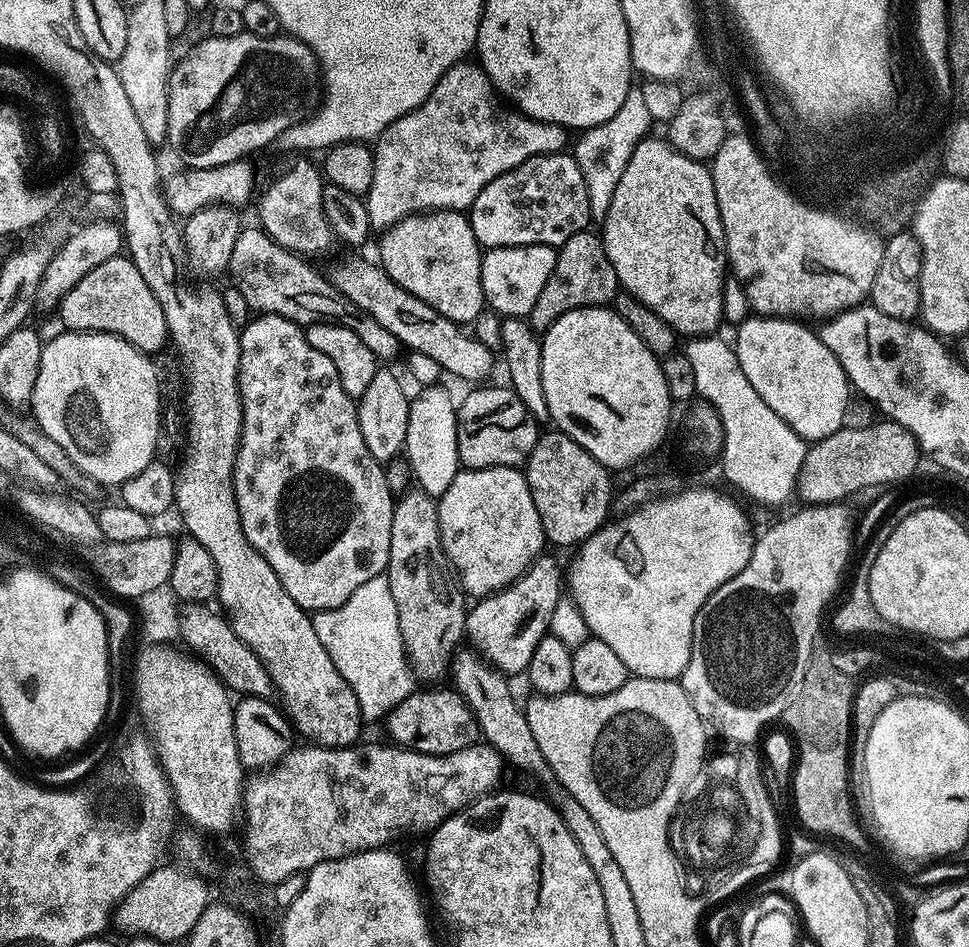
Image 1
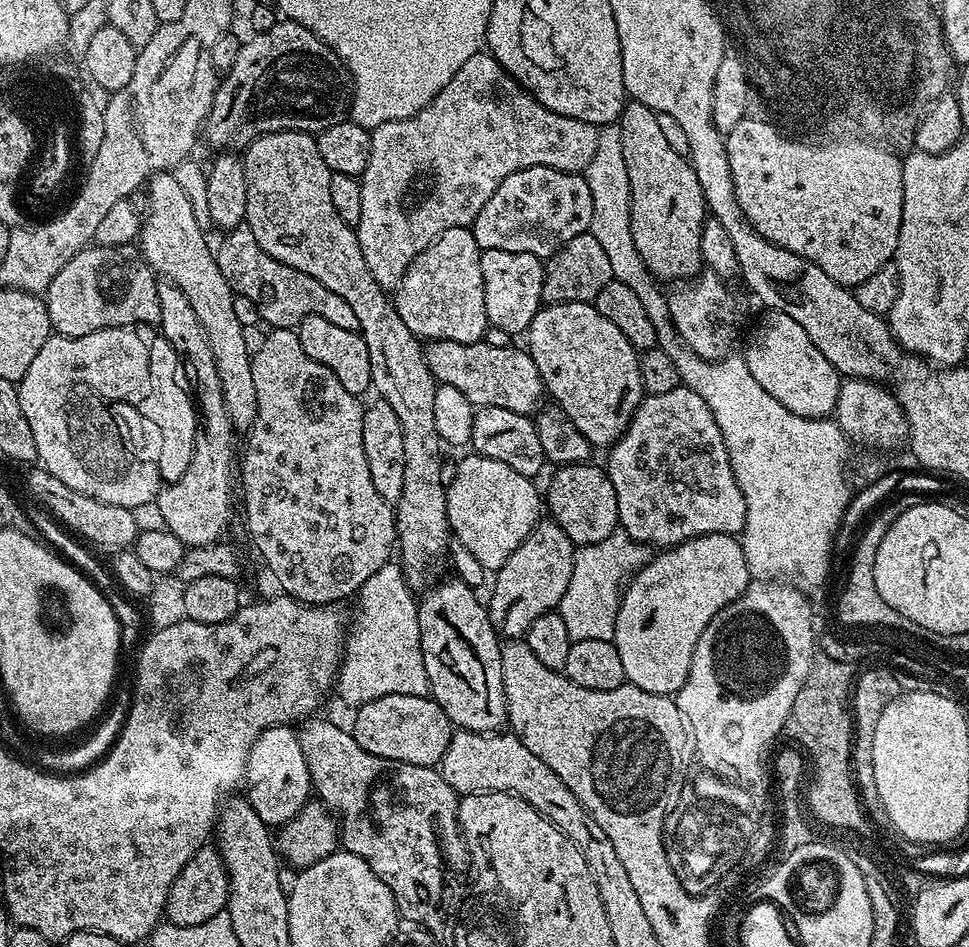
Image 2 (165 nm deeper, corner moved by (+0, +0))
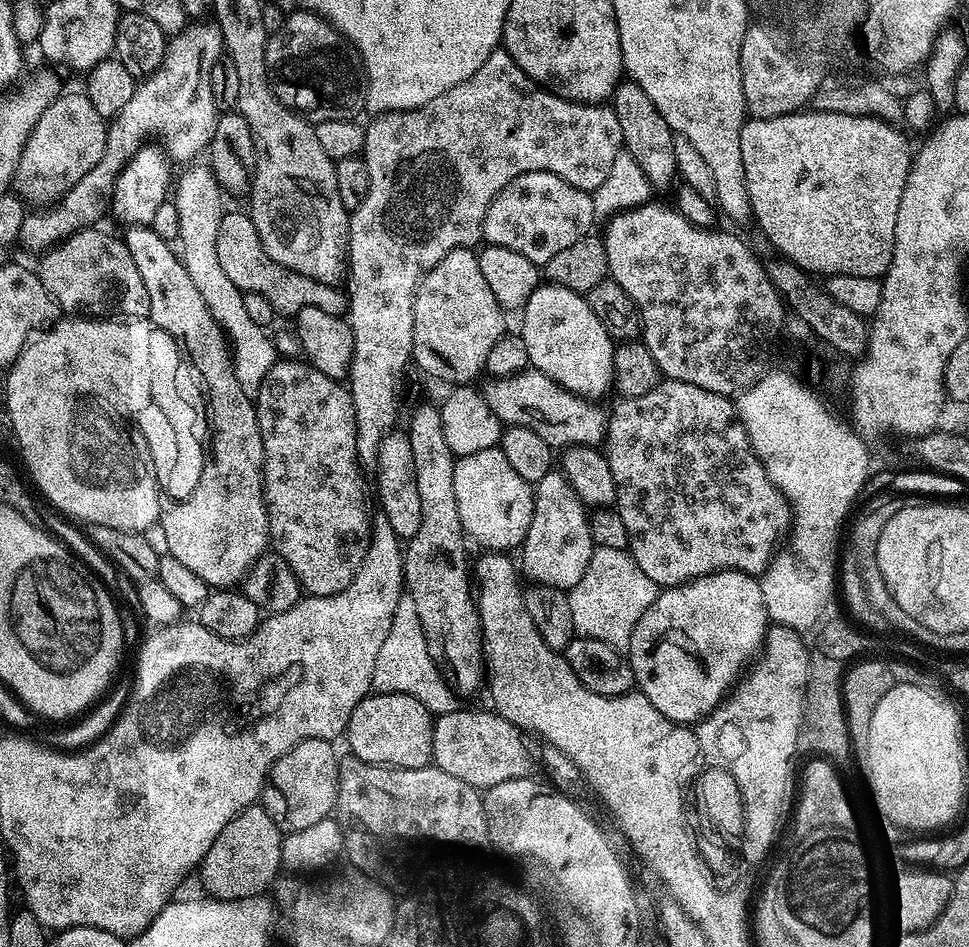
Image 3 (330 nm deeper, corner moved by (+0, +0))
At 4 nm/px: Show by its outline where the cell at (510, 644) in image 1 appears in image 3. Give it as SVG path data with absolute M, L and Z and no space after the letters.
M553 470L534 486L534 518L519 549L518 564L529 576L533 585L545 584L551 588L571 590L578 586L586 566L592 557L592 526L584 501L578 498L574 486L564 477L564 473Z

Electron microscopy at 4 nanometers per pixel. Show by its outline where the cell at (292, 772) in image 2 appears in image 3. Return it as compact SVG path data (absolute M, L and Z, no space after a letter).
M303 740L298 742L298 746L282 754L268 771L266 780L270 787L263 793L262 807L281 833L305 830L333 815L336 805L338 752L332 747L334 744L331 740Z

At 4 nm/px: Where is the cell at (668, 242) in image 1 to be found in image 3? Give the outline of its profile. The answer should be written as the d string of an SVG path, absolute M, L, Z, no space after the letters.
M625 79L612 95L610 107L618 114L618 126L622 126L624 148L630 154L634 154L634 162L638 162L638 166L642 168L642 174L652 184L653 189L670 187L672 179L675 181L678 176L672 141L674 133L666 118L658 114L658 106L650 102L642 86L638 86L633 80Z

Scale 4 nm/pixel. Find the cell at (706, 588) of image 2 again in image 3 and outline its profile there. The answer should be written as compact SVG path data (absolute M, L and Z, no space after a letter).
M725 568L723 572L710 572L705 576L698 576L693 580L688 580L685 584L678 584L673 588L663 589L657 595L655 602L638 618L637 625L634 626L634 632L630 634L630 642L626 649L626 659L632 668L632 678L635 687L666 719L673 720L676 724L691 725L693 722L699 721L706 716L724 698L729 689L733 687L736 677L741 673L742 668L740 669L740 666L757 653L769 626L770 619L762 598L760 582L753 573L737 572L734 568Z

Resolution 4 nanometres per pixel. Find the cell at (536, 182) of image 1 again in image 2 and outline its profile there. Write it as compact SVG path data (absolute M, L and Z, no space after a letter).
M530 166L526 170L518 170L510 174L490 194L490 202L478 210L478 218L470 226L474 238L481 250L514 250L518 254L534 254L541 258L553 256L570 238L578 238L590 229L590 218L594 214L594 198L590 194L590 186L583 175L575 172L563 172L546 166Z

